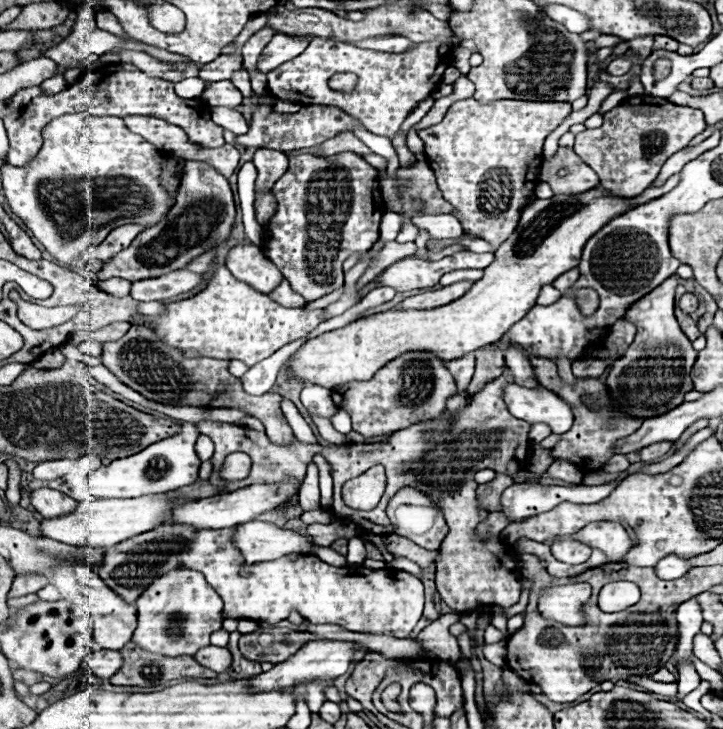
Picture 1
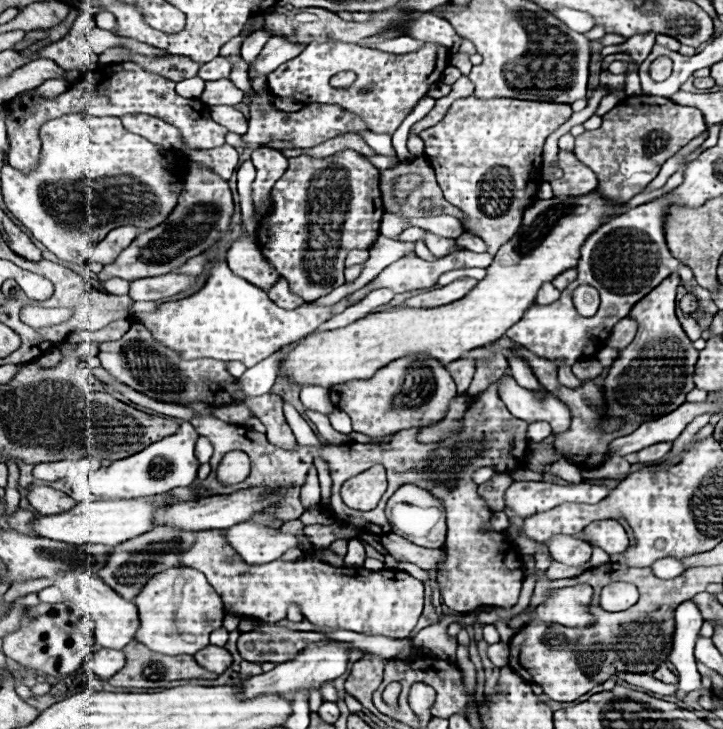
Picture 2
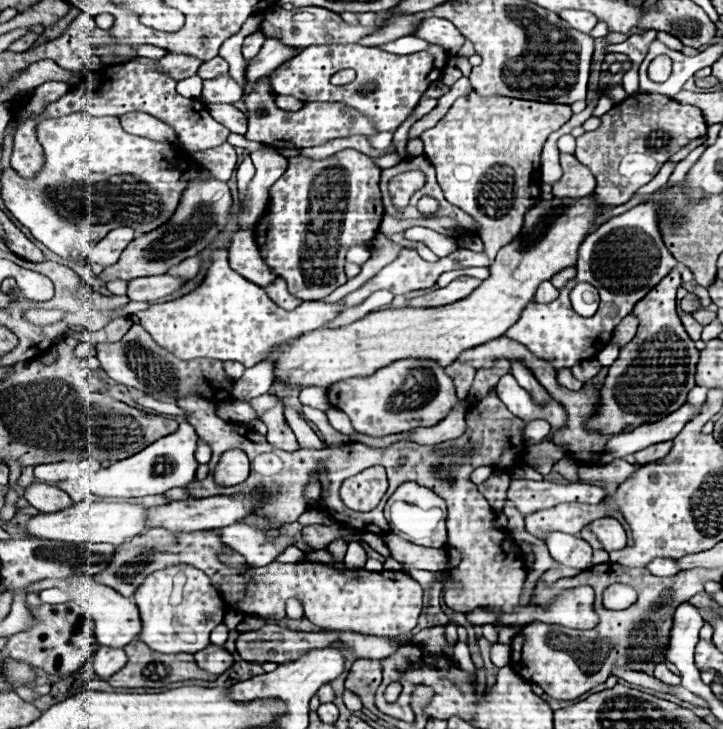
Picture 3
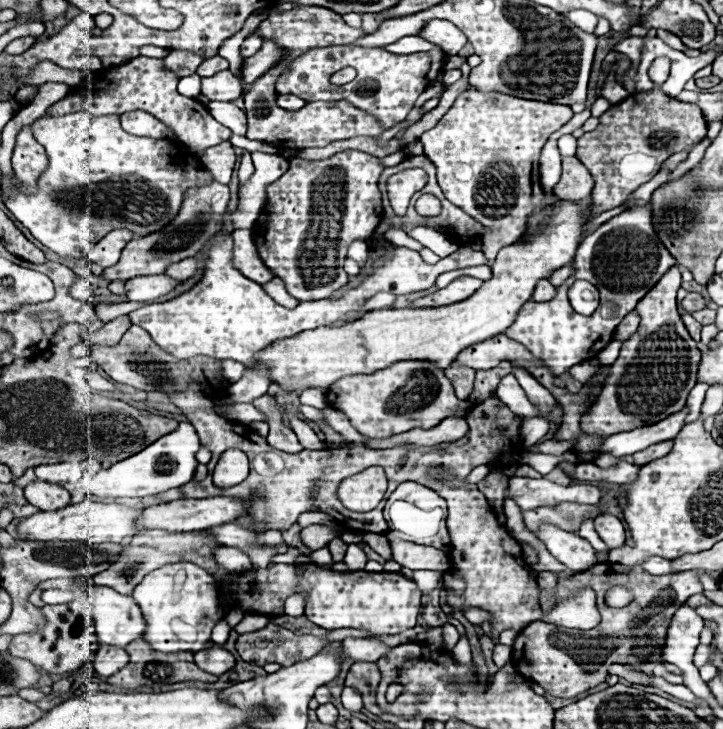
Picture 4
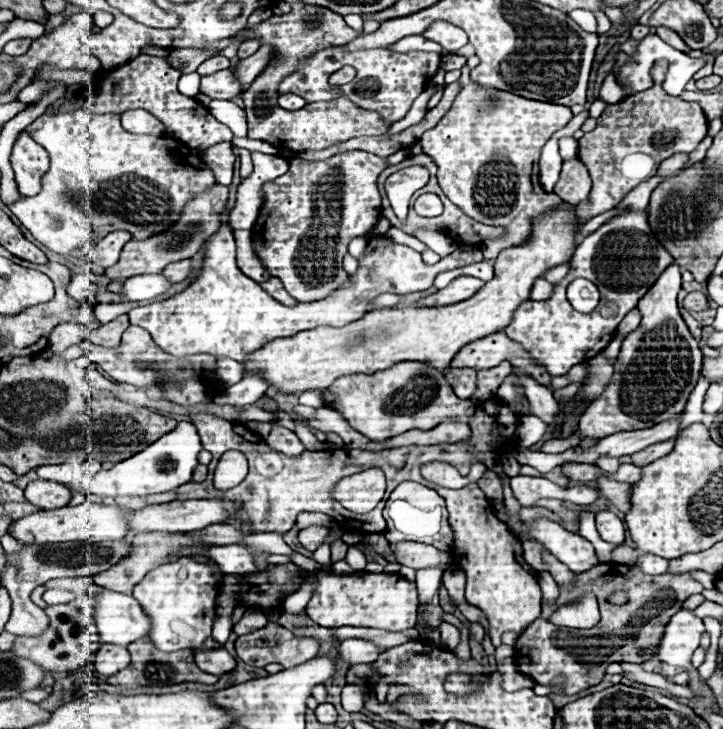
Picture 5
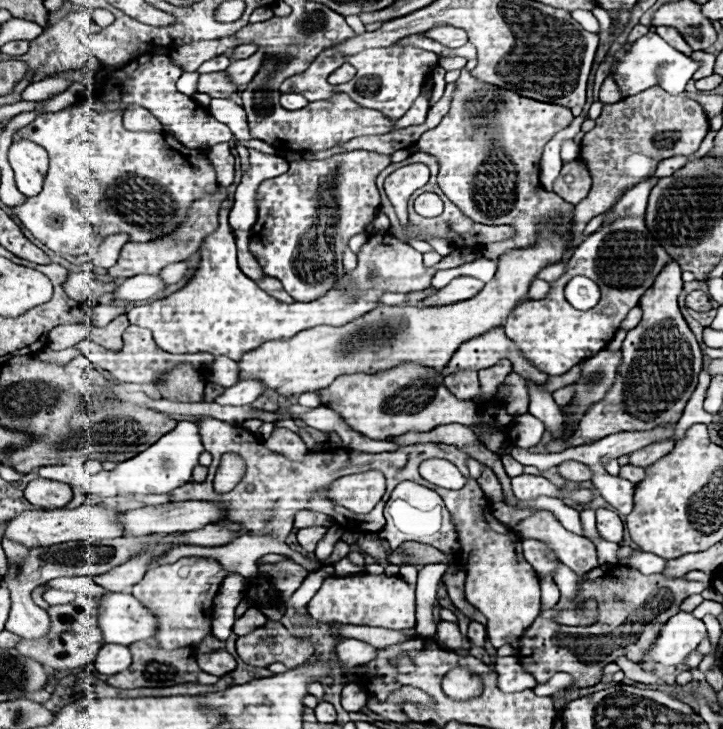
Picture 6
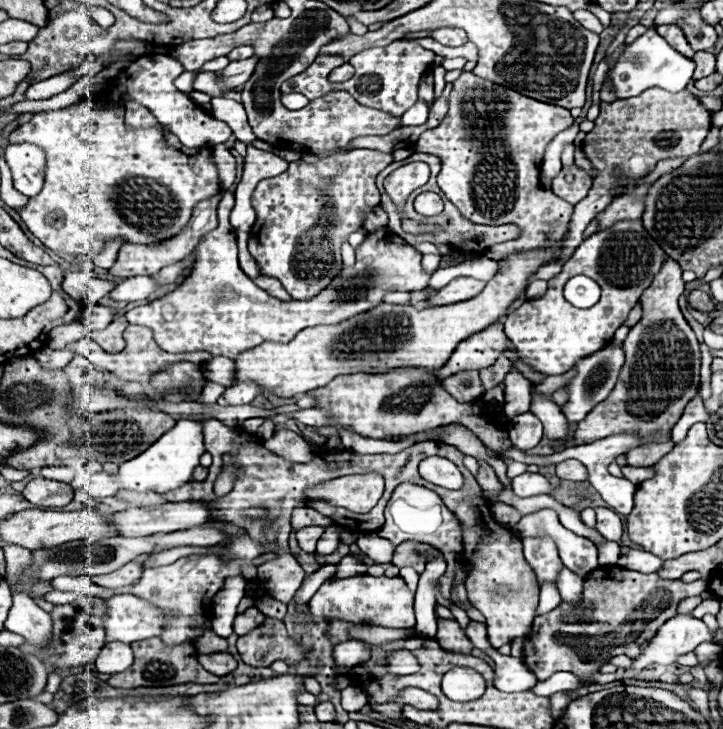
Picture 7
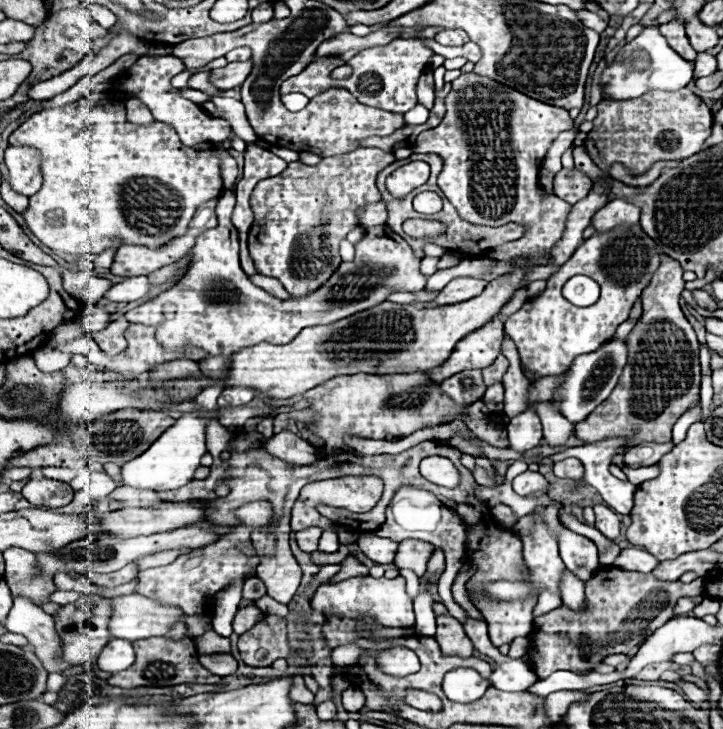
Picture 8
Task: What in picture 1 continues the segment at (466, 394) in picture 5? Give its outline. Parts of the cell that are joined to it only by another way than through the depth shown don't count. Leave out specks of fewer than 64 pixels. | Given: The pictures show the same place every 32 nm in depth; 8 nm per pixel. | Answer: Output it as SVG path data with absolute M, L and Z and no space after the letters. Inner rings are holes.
M466 354L462 358L446 362L446 368L452 372L452 376L458 384L458 392L464 392L472 380L472 374L474 374L474 356Z

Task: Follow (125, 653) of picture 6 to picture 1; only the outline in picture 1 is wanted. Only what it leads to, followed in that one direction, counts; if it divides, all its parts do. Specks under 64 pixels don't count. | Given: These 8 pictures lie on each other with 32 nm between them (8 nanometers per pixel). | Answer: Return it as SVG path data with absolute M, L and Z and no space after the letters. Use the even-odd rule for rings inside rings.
M98 650L88 656L86 666L98 678L108 680L122 668L122 654L118 650Z

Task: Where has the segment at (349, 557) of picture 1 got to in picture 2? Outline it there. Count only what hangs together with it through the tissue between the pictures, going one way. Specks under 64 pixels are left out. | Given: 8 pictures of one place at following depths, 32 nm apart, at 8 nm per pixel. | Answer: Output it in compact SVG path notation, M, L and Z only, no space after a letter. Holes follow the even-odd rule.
M350 540L350 542L348 542L348 554L346 554L344 558L346 558L346 566L348 566L348 568L364 566L366 552L364 552L362 542L360 542L360 540Z

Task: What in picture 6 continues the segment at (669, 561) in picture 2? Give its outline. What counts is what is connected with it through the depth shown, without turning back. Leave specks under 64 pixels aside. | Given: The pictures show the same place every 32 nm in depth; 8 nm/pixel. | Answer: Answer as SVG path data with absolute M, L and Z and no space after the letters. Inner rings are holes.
M632 552L630 558L620 560L618 564L640 570L642 574L660 574L666 566L664 558L658 558L656 554L642 554L642 552Z

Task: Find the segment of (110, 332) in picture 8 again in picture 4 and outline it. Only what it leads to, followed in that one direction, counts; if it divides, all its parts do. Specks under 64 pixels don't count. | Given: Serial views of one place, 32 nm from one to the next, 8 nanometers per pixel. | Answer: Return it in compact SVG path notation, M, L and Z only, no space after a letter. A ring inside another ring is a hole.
M120 316L108 324L104 324L100 330L96 332L88 332L82 336L82 340L92 342L92 344L104 344L104 346L114 346L120 342L122 334L130 328L130 320L128 316Z

